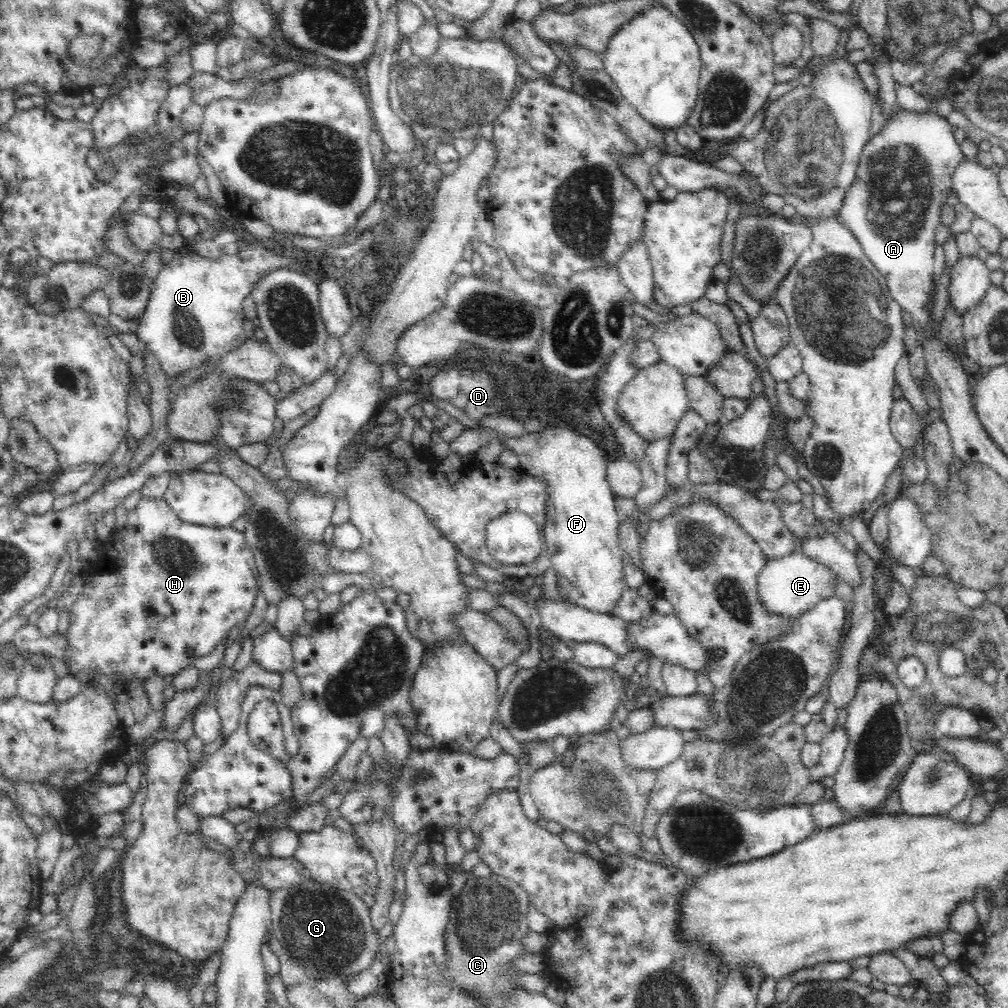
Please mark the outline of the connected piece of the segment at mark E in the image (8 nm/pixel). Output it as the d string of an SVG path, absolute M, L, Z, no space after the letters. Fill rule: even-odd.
M792 552L779 557L767 558L756 575L759 604L771 614L782 618L796 618L814 608L818 602L833 593L833 574L829 568L808 558L805 554Z

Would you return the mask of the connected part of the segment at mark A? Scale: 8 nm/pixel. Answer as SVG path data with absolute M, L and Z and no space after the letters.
M900 108L896 116L890 118L890 122L884 126L884 130L866 142L855 180L850 185L850 190L846 192L842 208L835 216L838 224L852 233L862 247L863 253L887 280L891 299L911 316L911 327L918 334L926 334L926 330L932 326L934 316L932 308L936 280L932 270L937 242L933 230L941 223L940 211L951 195L951 170L960 160L964 160L951 127L946 119L935 113L919 114Z

